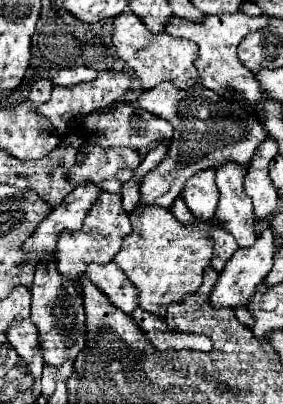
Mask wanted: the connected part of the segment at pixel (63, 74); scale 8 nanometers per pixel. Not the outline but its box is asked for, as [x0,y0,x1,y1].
[52,68,96,86]

